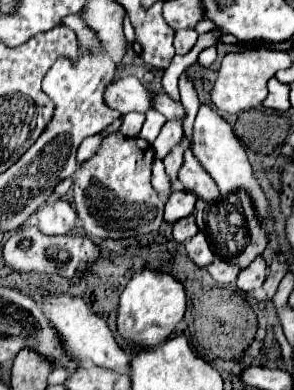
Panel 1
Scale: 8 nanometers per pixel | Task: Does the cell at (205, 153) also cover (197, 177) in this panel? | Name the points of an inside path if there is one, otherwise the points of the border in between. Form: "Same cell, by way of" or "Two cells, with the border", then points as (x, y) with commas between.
Two cells, with the border (191, 148), (194, 157), (200, 161), (202, 167), (206, 169), (210, 177), (218, 184), (221, 196)

